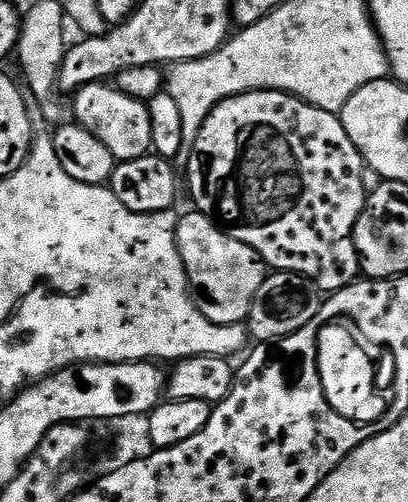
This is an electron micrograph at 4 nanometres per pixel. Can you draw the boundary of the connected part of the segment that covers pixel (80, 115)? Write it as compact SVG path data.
M109 82L89 83L75 91L72 96L74 102L73 118L101 141L108 153L112 153L115 160L132 161L151 154L152 121L150 108L143 100L128 97L128 93L121 91L117 85Z

